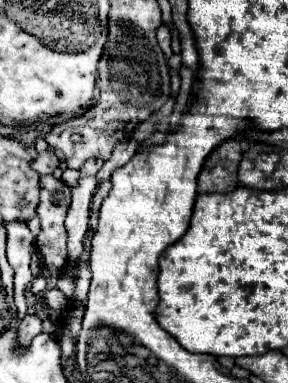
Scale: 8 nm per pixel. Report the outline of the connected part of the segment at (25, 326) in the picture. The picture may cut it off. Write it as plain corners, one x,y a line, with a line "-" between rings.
26,314
20,320
20,328
18,328
18,340
20,344
26,348
30,344
30,340
42,332
42,318
38,314

